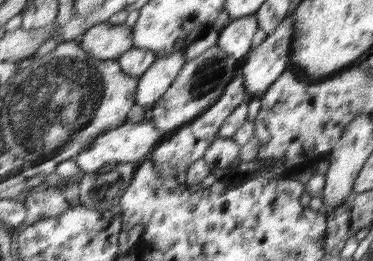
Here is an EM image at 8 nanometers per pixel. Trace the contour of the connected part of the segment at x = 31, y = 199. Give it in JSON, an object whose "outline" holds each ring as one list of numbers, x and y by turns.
{"outline":[[57,188,30,192,25,198,25,203,29,207,29,214,26,223,16,228,19,233,43,219,58,217,70,209,66,195]]}

